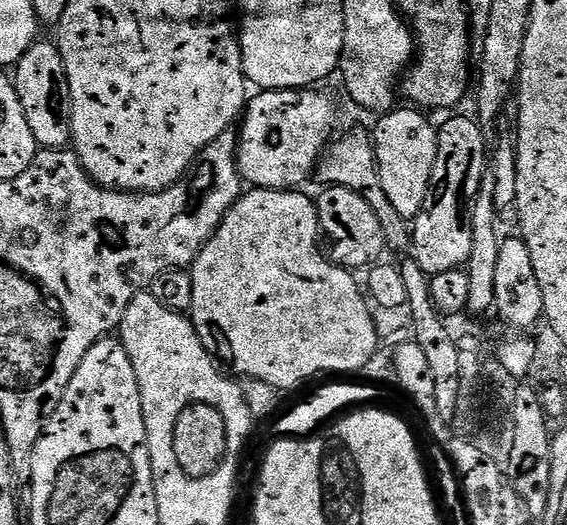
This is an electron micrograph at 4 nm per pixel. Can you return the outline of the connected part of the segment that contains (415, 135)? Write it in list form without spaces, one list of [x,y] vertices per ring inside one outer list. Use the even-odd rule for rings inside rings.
[[[397,107],[378,116],[377,126],[371,129],[371,136],[383,191],[387,191],[387,199],[391,199],[391,204],[395,206],[395,211],[399,211],[399,215],[412,219],[419,215],[427,199],[431,171],[435,167],[435,155],[437,154],[438,126],[432,125],[425,118],[428,116],[424,112],[413,107],[408,108]]]

